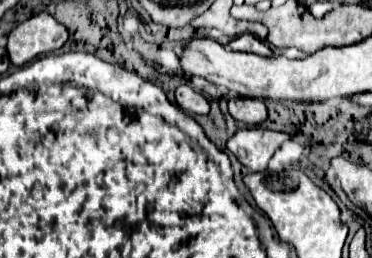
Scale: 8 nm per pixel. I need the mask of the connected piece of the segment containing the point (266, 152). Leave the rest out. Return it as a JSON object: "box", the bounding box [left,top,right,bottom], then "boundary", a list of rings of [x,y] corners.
{"box":[228,129,288,171],"boundary":[[[240,129],[228,139],[228,151],[250,171],[264,171],[274,151],[288,141],[288,133],[268,129]]]}

